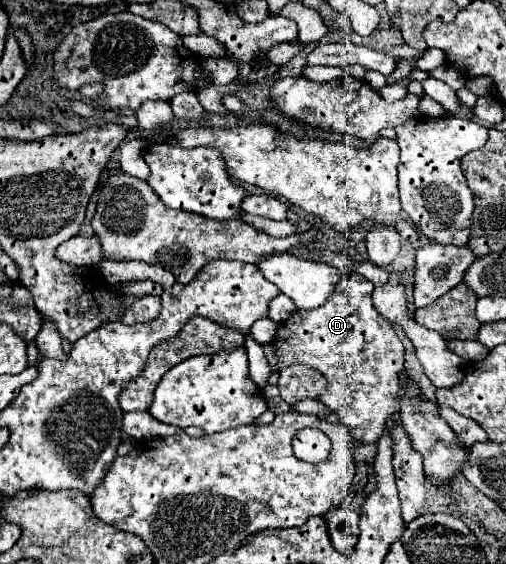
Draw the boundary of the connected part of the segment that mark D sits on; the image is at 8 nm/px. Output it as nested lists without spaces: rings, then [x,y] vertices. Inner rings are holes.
[[[349,275],[347,277],[347,287],[345,291],[333,293],[321,307],[311,309],[311,311],[303,311],[297,309],[289,315],[287,321],[283,321],[277,329],[273,347],[275,347],[275,355],[279,359],[277,367],[273,371],[281,371],[283,367],[289,367],[293,363],[299,365],[307,365],[311,369],[317,369],[327,381],[327,391],[321,393],[319,401],[329,407],[331,411],[335,411],[340,422],[347,427],[347,431],[359,441],[359,443],[377,443],[377,439],[381,439],[385,425],[387,425],[387,417],[391,413],[397,411],[399,407],[399,371],[403,369],[405,363],[405,351],[403,351],[403,343],[401,339],[395,335],[395,331],[391,329],[391,325],[373,309],[371,303],[371,293],[373,293],[373,283],[367,281],[361,275]]]

